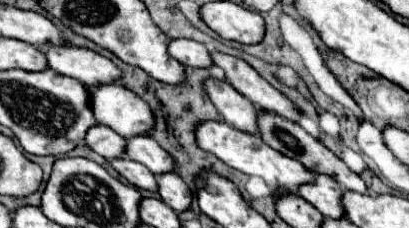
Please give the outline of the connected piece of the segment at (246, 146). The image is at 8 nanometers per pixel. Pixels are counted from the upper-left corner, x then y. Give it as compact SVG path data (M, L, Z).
M205 120L205 122L195 124L195 140L201 150L215 154L227 166L237 168L239 172L243 172L247 176L261 176L263 180L267 180L267 186L273 192L293 192L295 194L301 184L313 180L313 174L307 168L303 168L301 162L295 162L293 158L287 158L285 154L273 150L271 146L267 146L261 140L259 134L247 134L243 130L229 126L223 120Z

